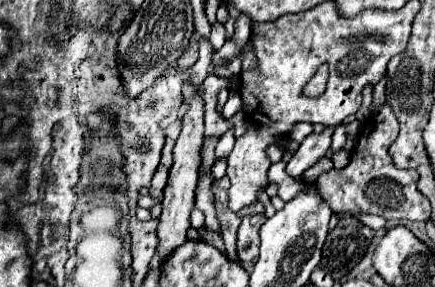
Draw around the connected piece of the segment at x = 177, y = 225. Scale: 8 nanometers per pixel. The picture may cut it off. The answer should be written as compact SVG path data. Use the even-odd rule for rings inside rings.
M191 81L183 83L183 103L187 105L187 111L183 115L181 123L181 133L173 149L173 165L169 171L169 181L163 193L163 213L159 217L159 227L157 227L157 237L159 237L159 253L161 261L179 245L187 239L187 229L189 229L189 215L195 207L195 189L199 181L199 167L201 167L201 149L205 141L205 109L203 109L203 97L199 93L199 87L195 87Z

